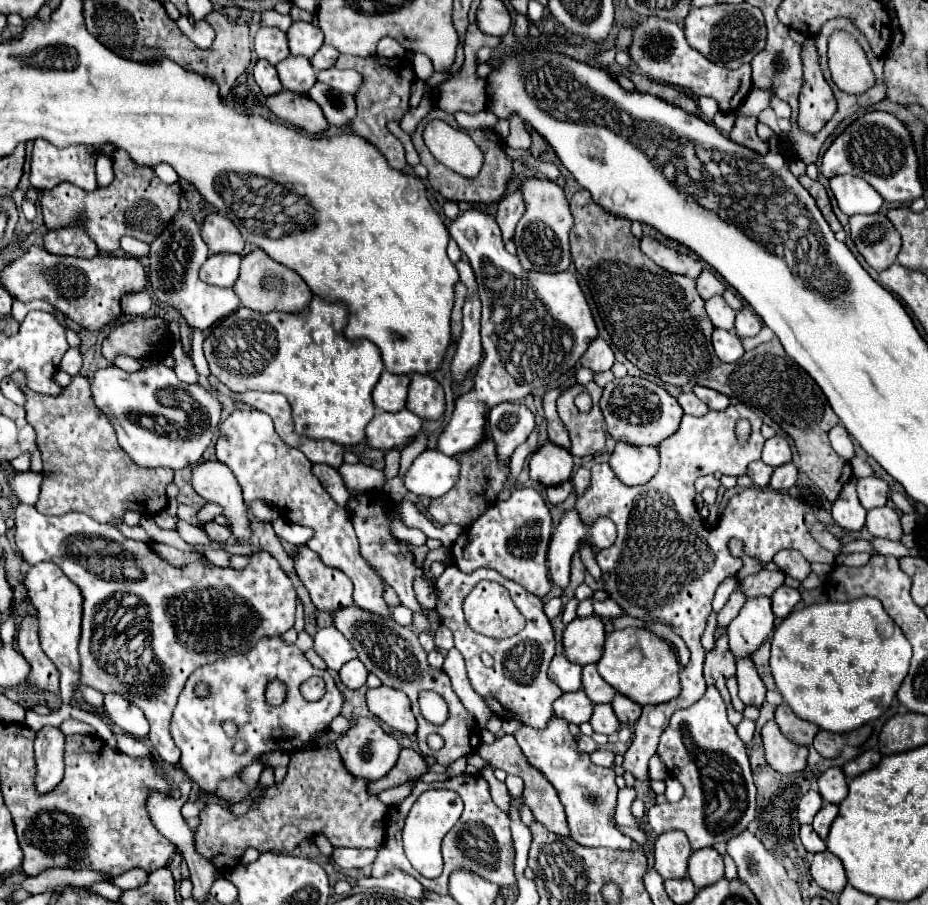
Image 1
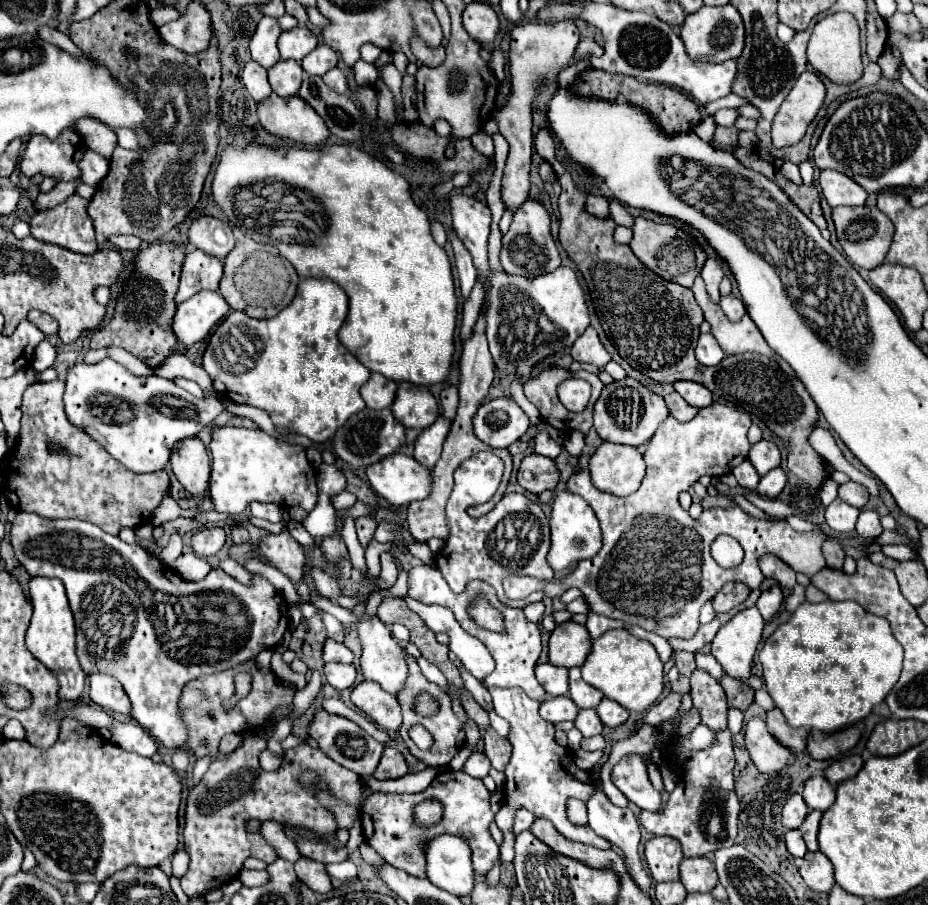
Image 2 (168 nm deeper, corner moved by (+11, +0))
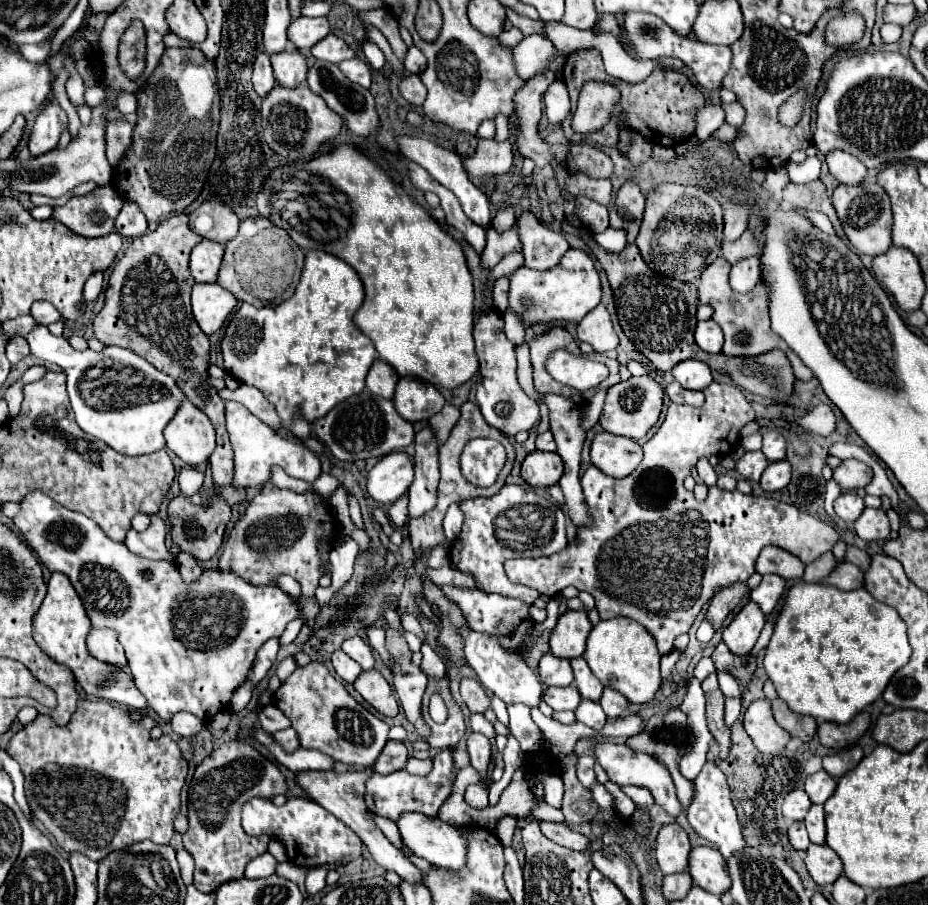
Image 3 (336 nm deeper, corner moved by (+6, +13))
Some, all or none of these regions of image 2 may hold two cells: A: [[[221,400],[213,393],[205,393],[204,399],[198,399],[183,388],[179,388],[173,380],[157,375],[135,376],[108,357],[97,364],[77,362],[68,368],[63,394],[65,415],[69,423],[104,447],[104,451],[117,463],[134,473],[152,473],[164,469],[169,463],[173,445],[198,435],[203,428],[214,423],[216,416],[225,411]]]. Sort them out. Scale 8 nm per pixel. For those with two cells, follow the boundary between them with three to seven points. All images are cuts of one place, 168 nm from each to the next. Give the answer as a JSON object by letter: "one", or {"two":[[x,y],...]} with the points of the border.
{"A":"one"}

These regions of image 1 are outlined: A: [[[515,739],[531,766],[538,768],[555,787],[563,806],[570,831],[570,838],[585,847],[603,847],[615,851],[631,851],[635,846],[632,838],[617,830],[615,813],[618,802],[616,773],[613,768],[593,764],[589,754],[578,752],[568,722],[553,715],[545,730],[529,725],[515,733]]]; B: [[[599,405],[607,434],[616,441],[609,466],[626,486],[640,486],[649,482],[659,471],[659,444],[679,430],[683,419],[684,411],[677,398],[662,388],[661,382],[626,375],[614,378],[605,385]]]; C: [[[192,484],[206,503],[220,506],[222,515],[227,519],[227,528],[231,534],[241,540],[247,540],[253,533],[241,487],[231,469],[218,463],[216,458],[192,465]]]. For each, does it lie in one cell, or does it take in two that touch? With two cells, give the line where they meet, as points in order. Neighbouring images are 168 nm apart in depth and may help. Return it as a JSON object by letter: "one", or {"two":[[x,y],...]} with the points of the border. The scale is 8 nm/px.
{"A":"one","B":{"two":[[616,441],[622,440],[633,445],[652,445],[657,447]]},"C":"one"}

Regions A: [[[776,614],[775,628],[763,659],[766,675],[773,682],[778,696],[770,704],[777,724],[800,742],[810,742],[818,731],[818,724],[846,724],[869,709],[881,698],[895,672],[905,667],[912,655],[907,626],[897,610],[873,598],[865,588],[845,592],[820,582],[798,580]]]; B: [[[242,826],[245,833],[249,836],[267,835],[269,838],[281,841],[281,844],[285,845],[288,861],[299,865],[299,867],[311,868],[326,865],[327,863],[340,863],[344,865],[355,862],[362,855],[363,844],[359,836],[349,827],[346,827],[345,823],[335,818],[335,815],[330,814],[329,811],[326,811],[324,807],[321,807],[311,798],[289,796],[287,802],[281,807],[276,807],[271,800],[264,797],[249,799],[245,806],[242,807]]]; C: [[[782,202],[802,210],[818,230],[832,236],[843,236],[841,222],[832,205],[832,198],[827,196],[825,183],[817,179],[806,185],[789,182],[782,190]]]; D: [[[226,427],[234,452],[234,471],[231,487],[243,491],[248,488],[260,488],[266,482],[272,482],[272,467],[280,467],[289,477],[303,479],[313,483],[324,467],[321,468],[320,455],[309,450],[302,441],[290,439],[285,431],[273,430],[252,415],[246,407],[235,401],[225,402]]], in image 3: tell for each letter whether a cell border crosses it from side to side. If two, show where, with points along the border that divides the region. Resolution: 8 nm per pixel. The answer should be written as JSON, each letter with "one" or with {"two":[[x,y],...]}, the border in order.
{"A":{"two":[[778,698],[791,710],[799,714],[809,715],[818,723]]},"B":"one","C":{"two":[[802,210],[808,209],[823,213],[835,229],[836,235]]},"D":"one"}

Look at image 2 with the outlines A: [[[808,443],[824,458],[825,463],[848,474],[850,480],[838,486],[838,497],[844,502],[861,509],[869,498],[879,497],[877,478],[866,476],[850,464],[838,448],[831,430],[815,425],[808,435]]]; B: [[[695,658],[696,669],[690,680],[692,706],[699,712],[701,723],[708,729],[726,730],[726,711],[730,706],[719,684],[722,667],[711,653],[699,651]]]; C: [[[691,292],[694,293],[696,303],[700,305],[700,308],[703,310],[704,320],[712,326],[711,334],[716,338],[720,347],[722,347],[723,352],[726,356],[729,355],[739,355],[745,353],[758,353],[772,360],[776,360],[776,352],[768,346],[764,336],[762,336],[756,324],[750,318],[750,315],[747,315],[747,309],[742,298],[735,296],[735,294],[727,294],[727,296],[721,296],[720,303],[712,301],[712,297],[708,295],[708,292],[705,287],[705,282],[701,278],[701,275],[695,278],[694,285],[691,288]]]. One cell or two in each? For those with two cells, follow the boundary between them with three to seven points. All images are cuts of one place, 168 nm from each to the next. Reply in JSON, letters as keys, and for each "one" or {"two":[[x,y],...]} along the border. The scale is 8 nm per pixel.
{"A":{"two":[[850,479],[859,483],[869,497]]},"B":{"two":[[696,669],[704,669],[718,682]]},"C":{"two":[[719,304],[723,313],[730,320],[735,321],[744,314],[746,315]]}}

